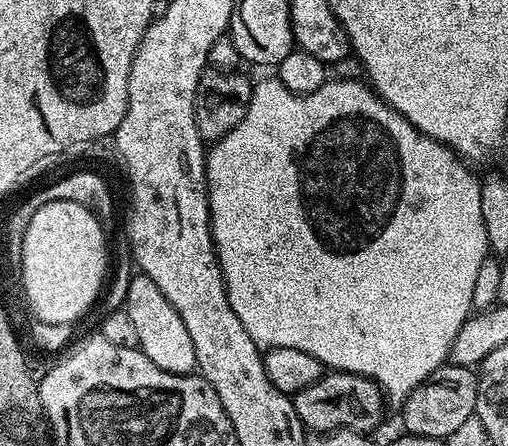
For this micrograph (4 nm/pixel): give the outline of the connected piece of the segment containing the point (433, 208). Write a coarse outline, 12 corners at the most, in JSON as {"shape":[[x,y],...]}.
{"shape":[[255,81],[207,149],[261,350],[444,367],[481,181],[367,83]]}

